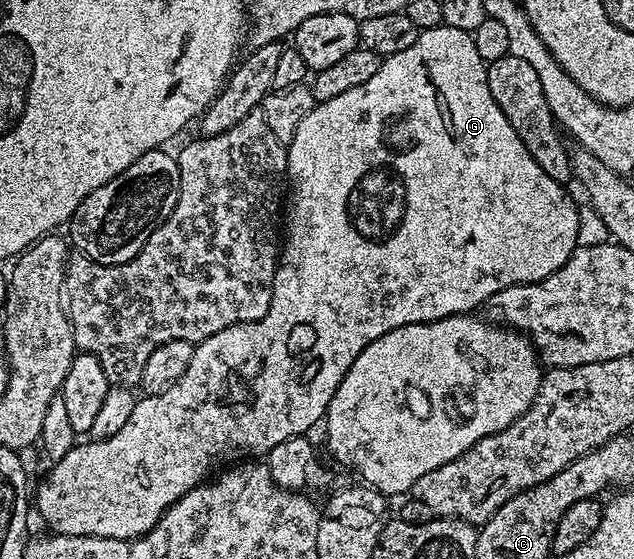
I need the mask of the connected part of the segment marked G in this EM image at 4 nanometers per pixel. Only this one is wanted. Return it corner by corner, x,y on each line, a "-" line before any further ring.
443,25
433,27
427,31
419,31
416,41
412,44
412,49
404,49
400,53
385,56
380,69
376,69
376,74
368,81
364,81
364,85
356,85
356,89
348,89
348,93
340,93
340,97
332,97
332,101
315,102
314,108
310,110
308,117
304,117
304,121
300,121
292,141
288,144
286,173
289,194
290,191
294,194
294,208
290,211
290,224
287,227
285,224
284,227
284,242
280,247
278,266
274,268
274,288
272,289
272,301
268,305
268,313
264,313
264,317
260,317
251,323
233,323
228,329
220,329
220,333
197,343
192,353
192,361
188,361
188,369
184,369
182,376
172,385
168,385
168,389
158,391
155,395
146,395
139,398
132,409
132,417
128,417
128,421
125,422
122,429
112,433
112,437
107,439
85,441
86,443
79,442
71,451
64,453
64,457
53,460
51,467
54,468
47,473
46,480
38,487
38,511
42,514
43,521
50,526
47,528
53,534
91,535
101,539
139,539
142,535
148,534
162,520
162,515
176,501
180,501
180,497
187,495
193,487
199,487
202,483
207,482
208,476
211,474
209,471
213,467
222,469
227,465
237,464
234,463
237,459
246,459
242,461
261,460
269,455
272,449
276,449
276,445
280,445
280,441
288,441
288,437
306,435
317,423
319,426
325,420
328,405
332,401
340,381
344,381
352,361
356,361
356,357
360,357
362,350
368,345
372,345
372,341
384,337
384,333
413,323
431,323
448,315
465,315
481,308
486,300
491,299
496,293
500,293
500,289
508,289
521,283
540,283
552,273
556,273
560,269
560,265
564,265
564,261
568,261
568,257
572,257
575,247
579,246
577,241
579,204
574,204
573,197
566,192
567,188
563,184
552,181
552,177
548,177
548,173
544,173
544,169
540,169
540,165
536,165
536,161
532,161
532,153
528,153
528,149
524,149
524,141
520,141
520,137
516,137
516,129
512,129
512,125
508,125
508,117
504,117
504,113
500,113
500,105
496,105
496,101
492,97
492,89
488,89
486,62
482,60
476,49
473,34
464,29
452,29

